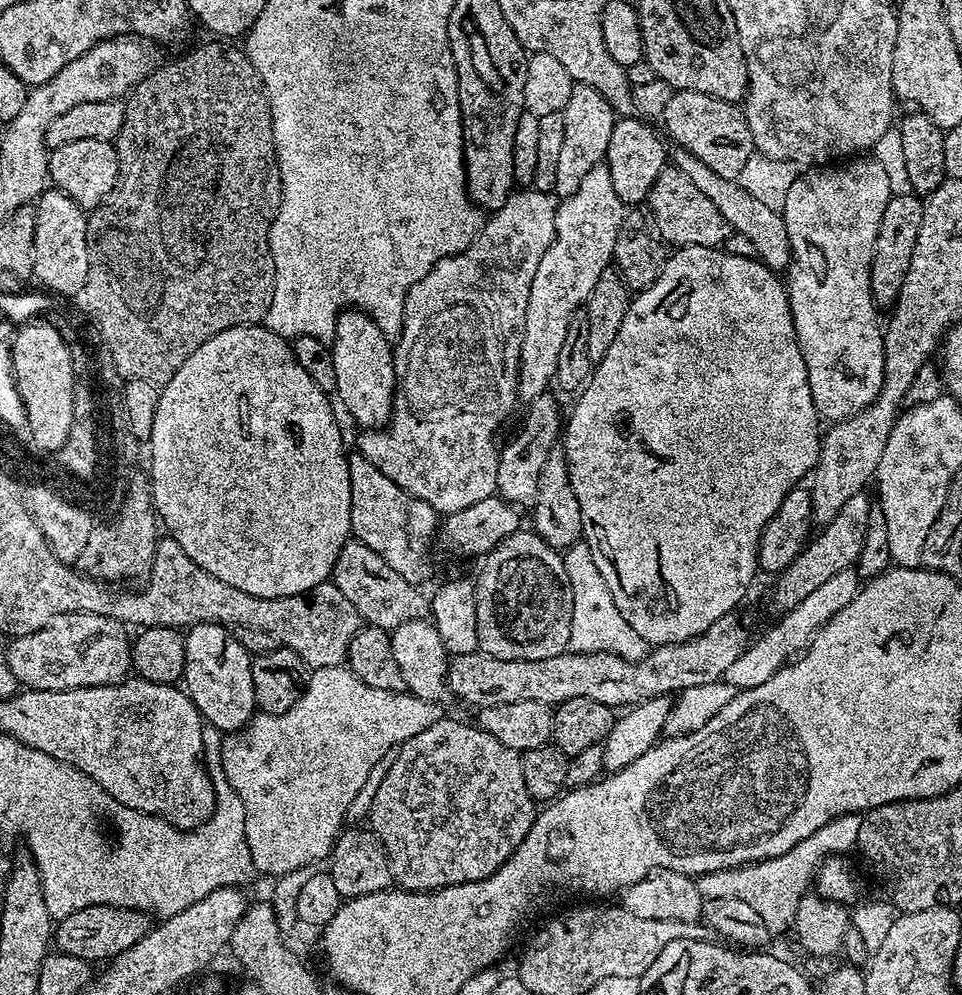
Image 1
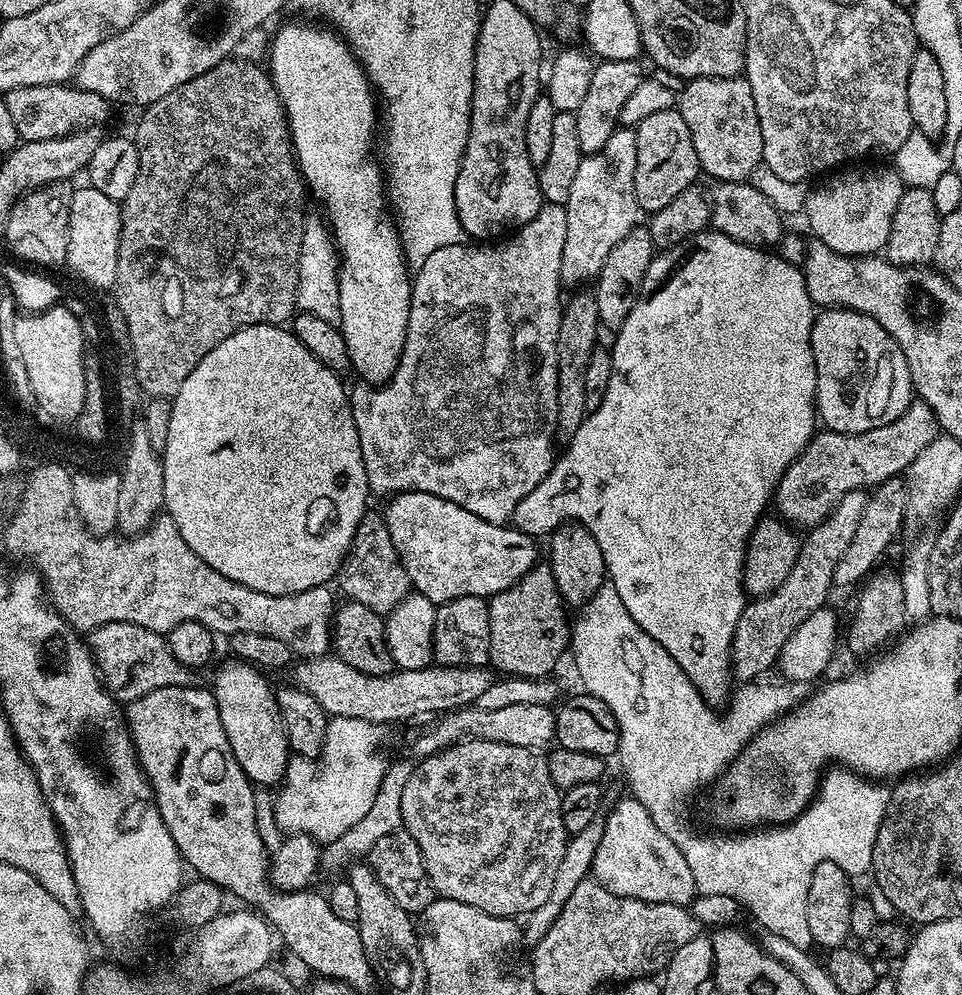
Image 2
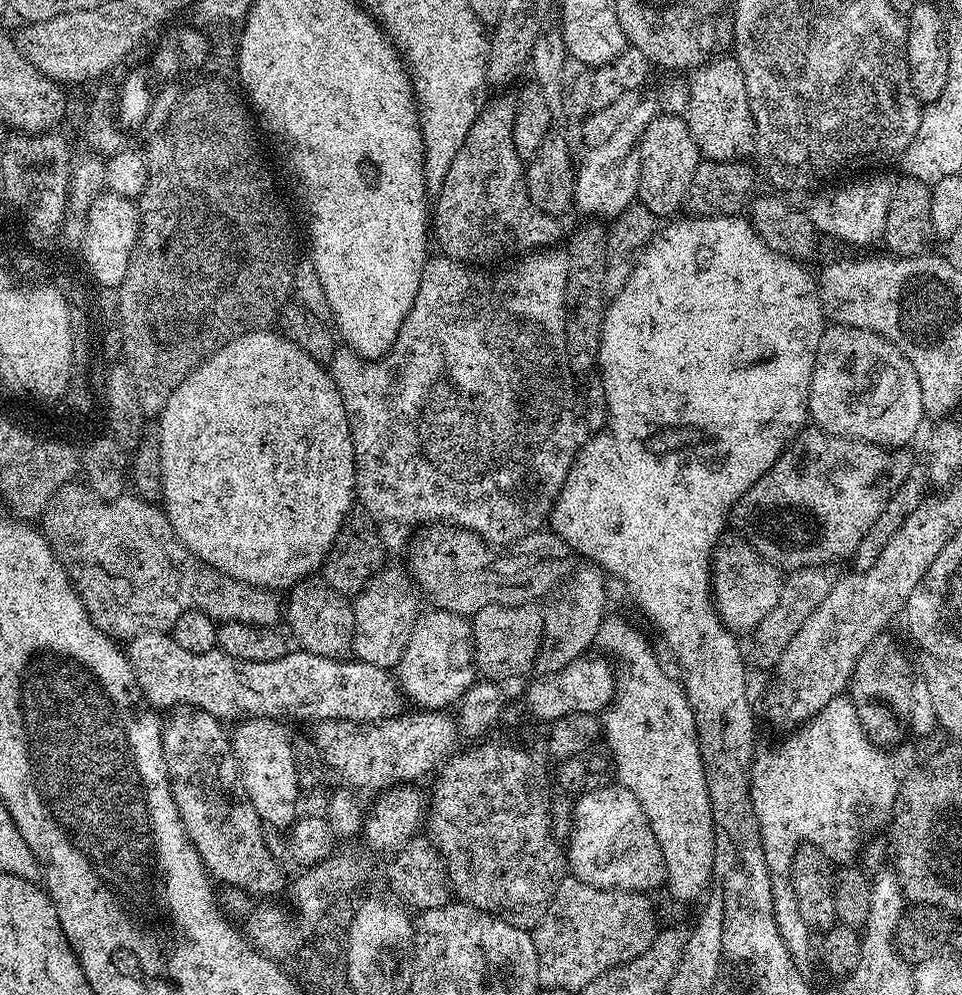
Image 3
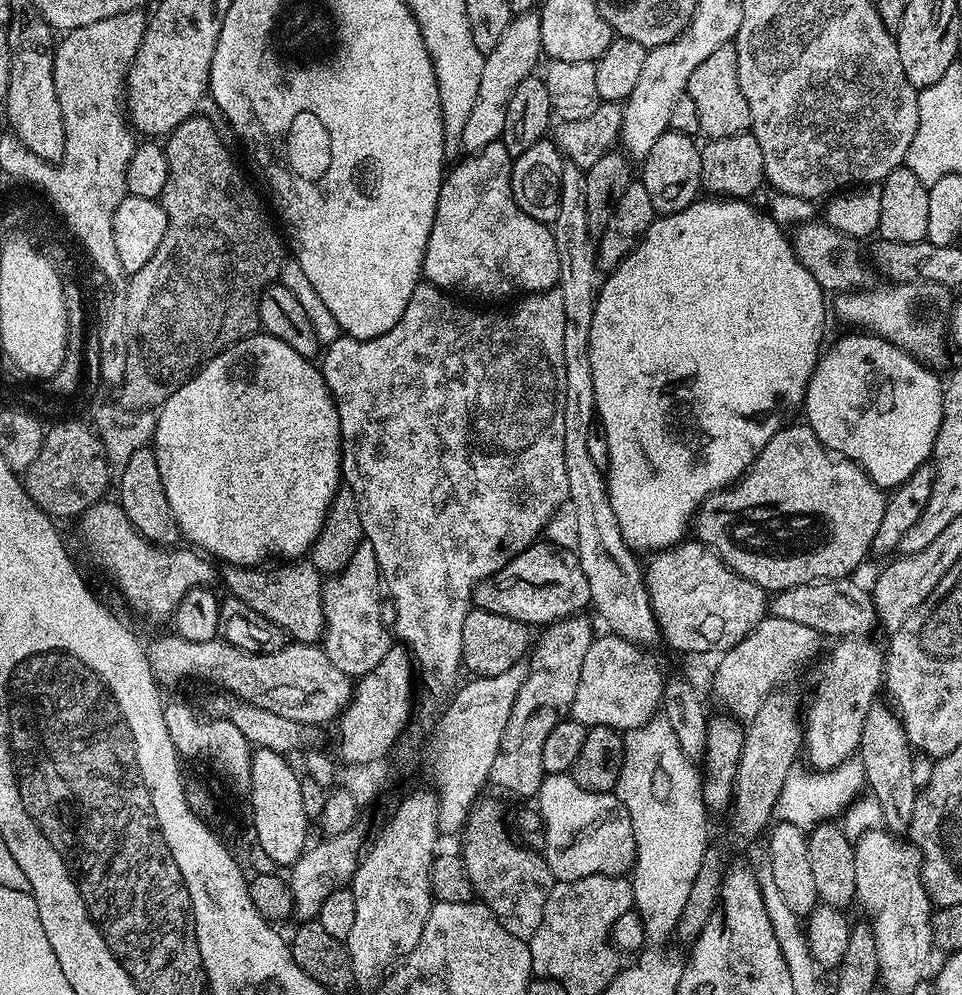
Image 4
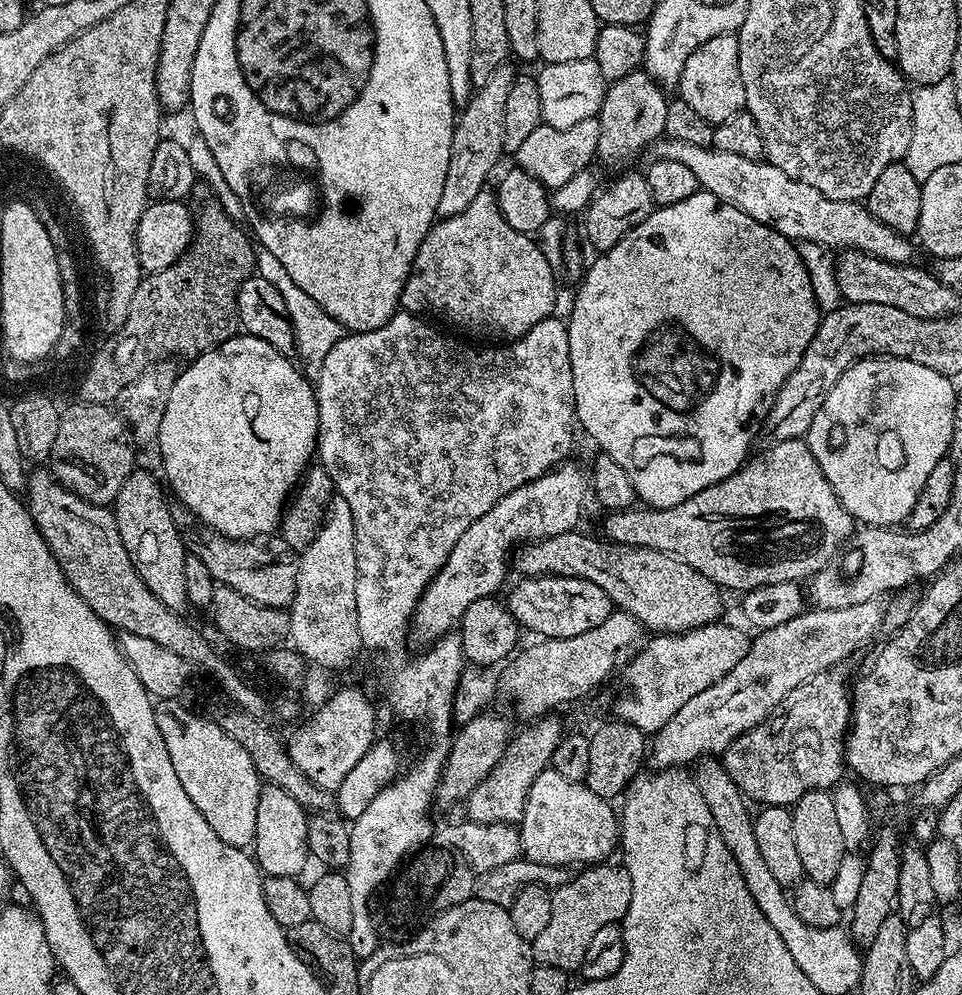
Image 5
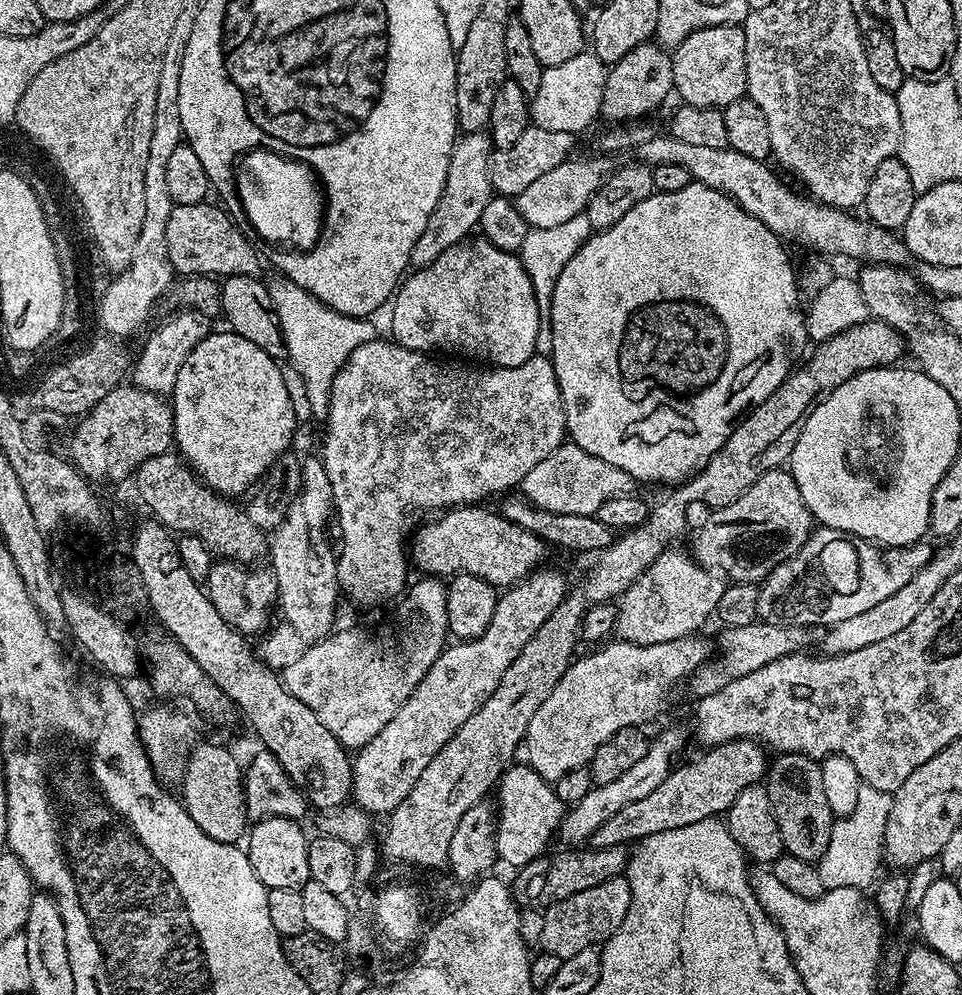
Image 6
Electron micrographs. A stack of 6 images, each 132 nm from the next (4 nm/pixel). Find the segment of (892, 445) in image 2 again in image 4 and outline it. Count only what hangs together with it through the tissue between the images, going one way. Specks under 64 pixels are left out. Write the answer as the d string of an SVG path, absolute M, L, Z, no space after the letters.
M789 423L787 426L779 428L774 434L774 438L770 438L770 442L766 442L766 446L760 451L755 462L749 466L747 472L735 484L723 488L721 492L716 492L713 496L707 496L694 517L695 539L703 543L708 549L713 549L724 560L725 566L730 571L736 572L742 579L748 579L750 582L756 583L764 588L764 591L768 594L775 594L787 588L809 584L815 580L842 580L851 577L853 575L852 571L867 556L870 556L874 534L878 531L878 525L882 523L882 514L886 514L886 506L888 505L888 496L885 489L878 487L853 460L845 460L837 452L831 452L816 437L814 430L808 427L807 423L799 423Z

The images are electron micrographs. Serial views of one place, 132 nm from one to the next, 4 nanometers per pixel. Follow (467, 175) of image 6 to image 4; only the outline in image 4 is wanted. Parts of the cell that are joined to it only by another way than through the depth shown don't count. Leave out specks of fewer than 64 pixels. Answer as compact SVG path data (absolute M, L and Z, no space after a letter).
M539 11L515 13L502 38L498 38L498 46L494 46L494 50L487 52L484 57L478 98L474 98L474 110L470 110L470 118L466 118L466 127L462 130L460 147L465 153L480 152L490 146L490 142L503 137L506 106L510 106L510 97L514 95L514 89L518 87L518 82L522 82L522 78L537 71L536 63L542 60L543 51Z

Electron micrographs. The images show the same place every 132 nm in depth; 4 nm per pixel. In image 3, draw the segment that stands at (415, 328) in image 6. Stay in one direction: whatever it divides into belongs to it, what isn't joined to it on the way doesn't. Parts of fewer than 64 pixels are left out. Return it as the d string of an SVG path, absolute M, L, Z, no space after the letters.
M508 94L493 95L481 108L474 126L470 126L470 134L466 134L466 142L462 142L462 150L458 150L458 154L454 154L454 162L450 162L446 182L442 182L440 191L434 196L434 215L430 220L430 228L434 233L435 247L437 244L440 247L437 249L443 255L469 266L492 266L495 260L519 258L561 243L561 221L555 216L547 216L538 210L538 206L534 206L534 202L530 202L524 177L526 161L518 158L518 150L514 150L516 102L511 95L504 95Z

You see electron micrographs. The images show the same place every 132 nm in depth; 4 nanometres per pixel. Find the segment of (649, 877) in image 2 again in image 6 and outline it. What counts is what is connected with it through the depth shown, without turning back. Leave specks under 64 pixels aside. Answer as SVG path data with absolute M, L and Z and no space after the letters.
M516 762L504 769L498 785L499 792L496 854L503 863L505 860L512 870L519 870L530 861L541 859L549 851L548 843L559 833L566 806L556 797L553 785L543 780L527 762Z

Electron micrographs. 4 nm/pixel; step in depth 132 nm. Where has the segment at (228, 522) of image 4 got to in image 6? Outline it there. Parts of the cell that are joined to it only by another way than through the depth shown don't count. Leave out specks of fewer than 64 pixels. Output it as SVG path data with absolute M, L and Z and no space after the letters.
M231 330L224 332L213 331L205 340L198 342L190 354L186 354L186 362L182 362L182 370L178 370L178 382L172 387L170 393L170 403L172 405L172 421L174 422L174 444L179 455L192 467L192 471L216 492L229 498L240 498L249 491L259 481L260 477L289 451L292 435L296 432L296 408L292 405L292 396L288 393L288 384L284 381L284 376L280 373L281 365L266 350L254 346L254 342L246 342L238 333Z

